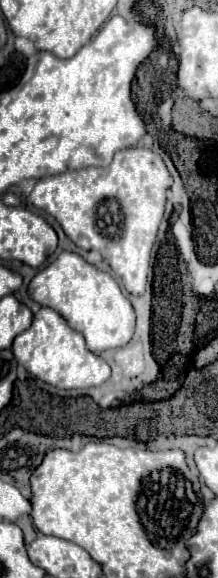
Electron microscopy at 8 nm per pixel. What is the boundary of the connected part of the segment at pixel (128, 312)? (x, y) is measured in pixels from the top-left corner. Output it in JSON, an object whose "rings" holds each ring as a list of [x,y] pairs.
{"rings":[[[62,251],[56,261],[36,273],[36,277],[28,285],[28,295],[40,305],[58,311],[72,329],[84,335],[86,345],[92,353],[124,347],[132,339],[136,323],[132,303],[122,293],[120,285],[112,275],[96,269],[78,253]]]}

